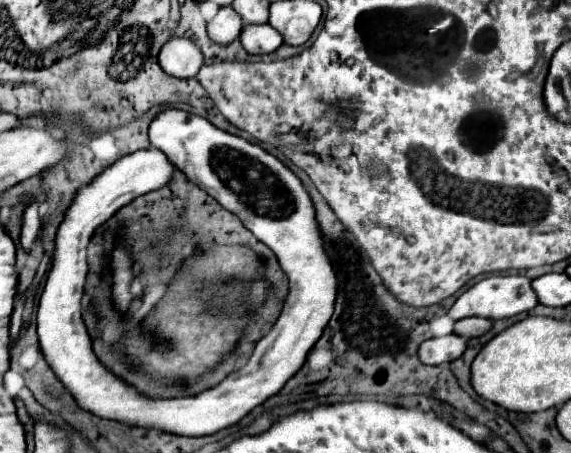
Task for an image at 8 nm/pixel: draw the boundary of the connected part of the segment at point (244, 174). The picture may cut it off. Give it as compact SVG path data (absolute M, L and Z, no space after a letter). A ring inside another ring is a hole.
M183 109L161 111L149 123L149 141L157 149L135 151L121 157L97 179L93 179L89 187L83 187L73 205L67 209L55 239L53 267L47 275L39 301L39 343L47 363L83 409L105 419L115 419L137 427L155 427L175 435L213 435L239 423L249 411L267 401L271 395L279 393L279 389L301 369L307 353L317 343L333 315L337 277L333 275L331 261L323 249L313 203L301 181L279 159L269 155L259 145L229 135L211 125L205 117L187 113ZM171 163L193 183L205 189L213 199L217 199L225 209L235 213L259 241L275 251L283 271L289 277L289 295L281 317L255 345L255 351L245 367L233 371L217 387L207 389L197 397L149 399L117 379L95 357L91 337L87 335L81 319L81 295L87 275L87 245L93 231L135 197L165 187L173 175Z

